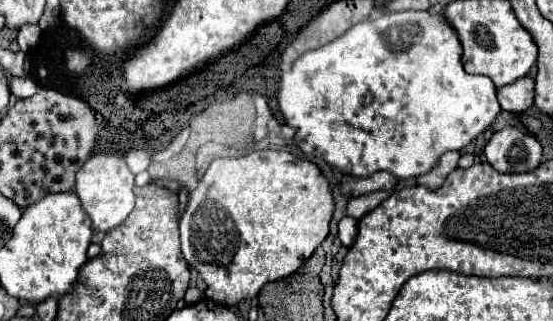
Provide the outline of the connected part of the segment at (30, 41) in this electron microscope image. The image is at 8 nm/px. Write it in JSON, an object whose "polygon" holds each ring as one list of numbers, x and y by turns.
{"polygon":[[25,26,23,32,17,34,17,42,21,46,23,52,29,52,33,50,41,40,41,28,39,26]]}

